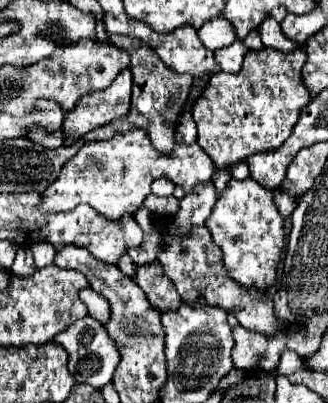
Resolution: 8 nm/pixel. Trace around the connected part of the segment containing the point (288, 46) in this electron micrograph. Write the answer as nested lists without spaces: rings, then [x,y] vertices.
[[[268,16],[268,18],[260,24],[258,32],[260,32],[260,38],[262,38],[262,44],[264,44],[264,46],[270,46],[270,48],[276,48],[276,50],[282,50],[282,52],[298,48],[296,42],[284,38],[284,34],[282,34],[282,30],[280,30],[280,24],[278,24],[272,16]]]

